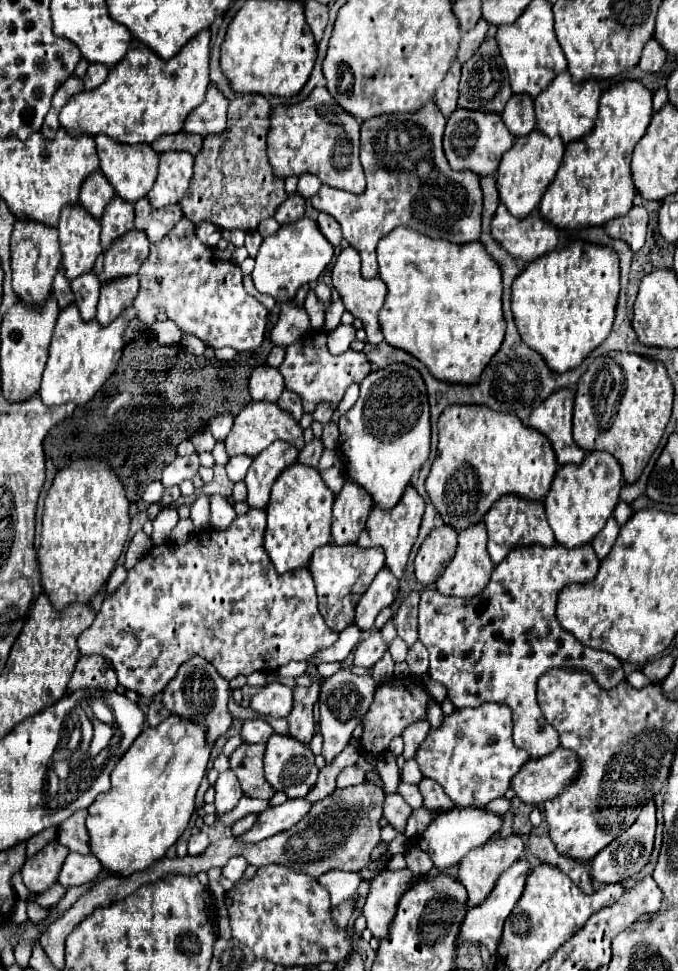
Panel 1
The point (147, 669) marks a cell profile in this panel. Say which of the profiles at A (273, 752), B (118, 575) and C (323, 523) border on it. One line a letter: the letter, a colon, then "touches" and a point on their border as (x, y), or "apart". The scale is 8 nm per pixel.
A: apart
B: touches (119, 586)
C: touches (268, 555)

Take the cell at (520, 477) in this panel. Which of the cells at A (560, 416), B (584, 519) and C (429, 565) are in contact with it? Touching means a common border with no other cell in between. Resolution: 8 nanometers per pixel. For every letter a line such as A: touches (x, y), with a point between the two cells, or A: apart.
A: touches (547, 441)
B: touches (551, 483)
C: touches (451, 527)

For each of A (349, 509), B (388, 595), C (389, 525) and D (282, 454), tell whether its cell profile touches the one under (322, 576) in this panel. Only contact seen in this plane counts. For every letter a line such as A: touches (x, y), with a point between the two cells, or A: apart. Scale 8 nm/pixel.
A: touches (343, 545)
B: touches (363, 594)
C: touches (371, 548)
D: apart

